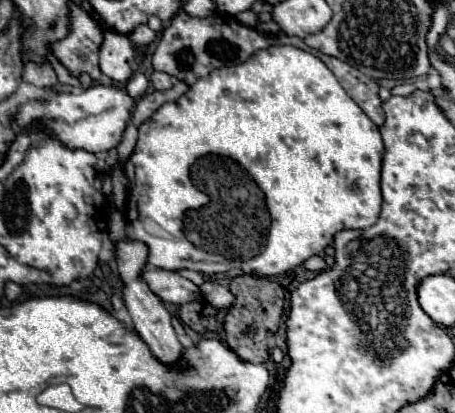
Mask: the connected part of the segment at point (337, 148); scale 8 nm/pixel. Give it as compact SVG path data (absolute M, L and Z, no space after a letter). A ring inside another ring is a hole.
M269 46L265 50L255 52L247 62L237 66L225 66L211 70L205 78L199 78L189 90L175 102L165 102L141 128L139 142L127 162L129 166L129 206L125 212L127 218L127 238L139 240L149 248L147 264L163 270L197 270L203 274L227 272L231 268L239 268L247 274L257 276L277 276L287 272L299 264L303 264L309 256L323 252L333 240L333 234L345 228L369 228L377 222L381 212L381 162L383 162L383 140L379 128L369 120L369 116L347 96L335 74L311 52L295 48L295 46ZM237 188L243 188L243 198L237 196ZM143 220L151 220L161 226L163 234L151 234L145 228ZM183 222L197 222L197 244L189 240L183 232Z

